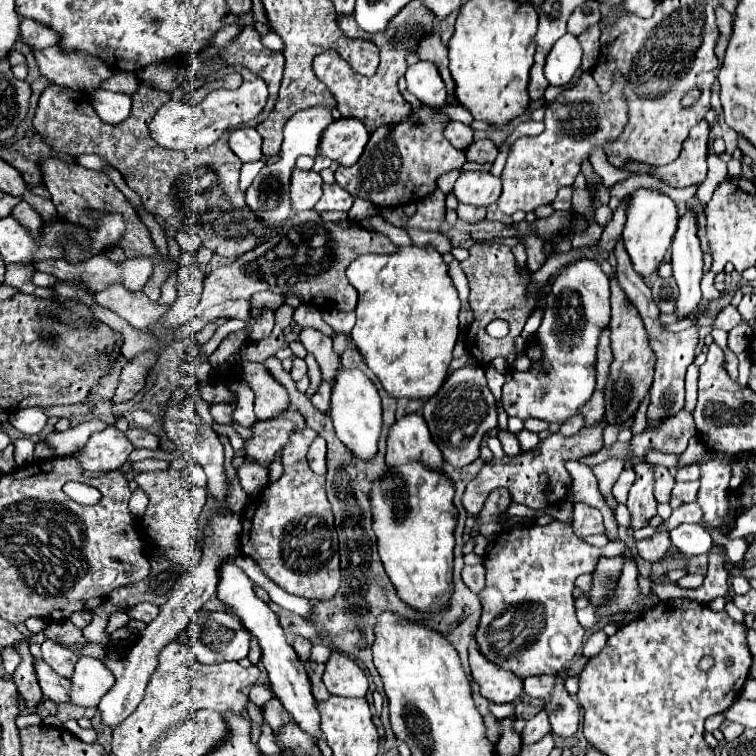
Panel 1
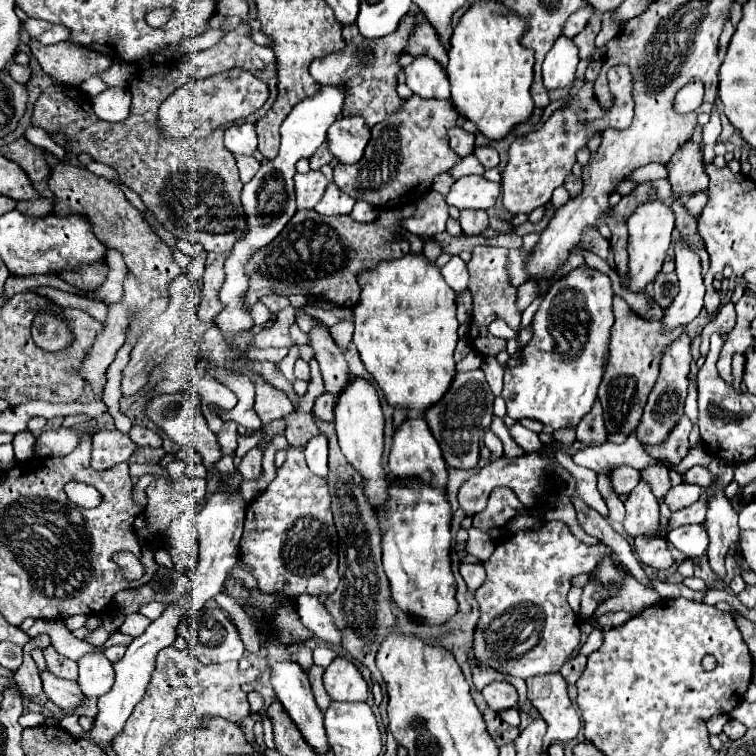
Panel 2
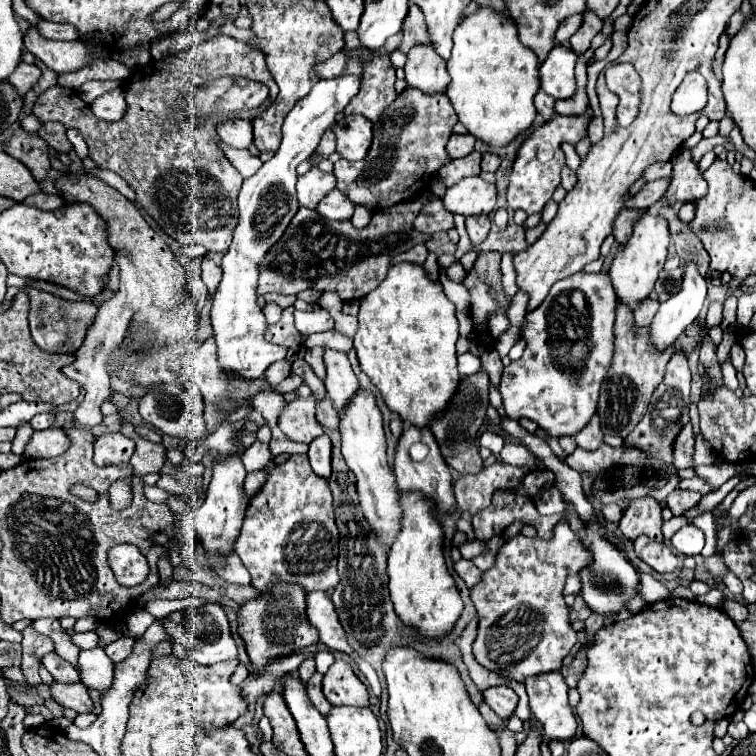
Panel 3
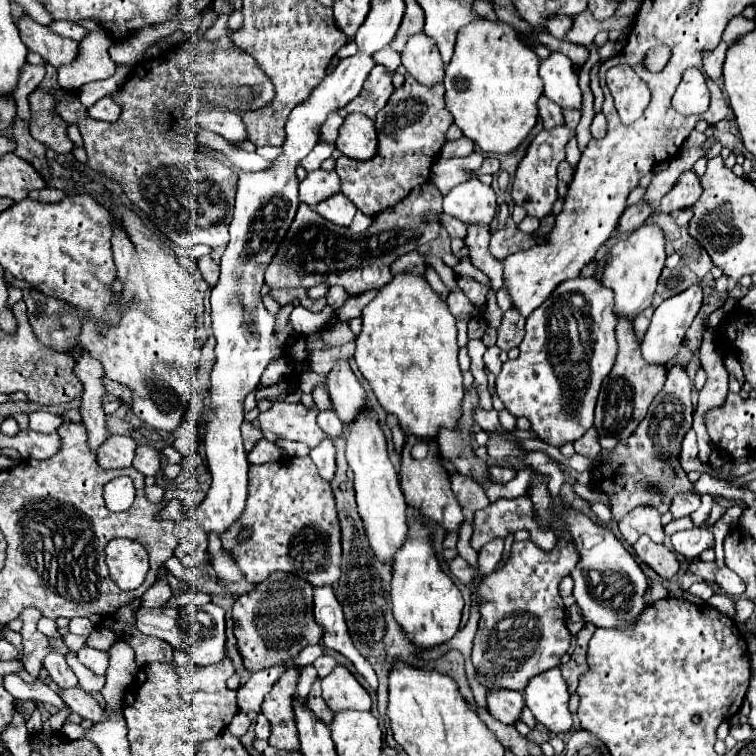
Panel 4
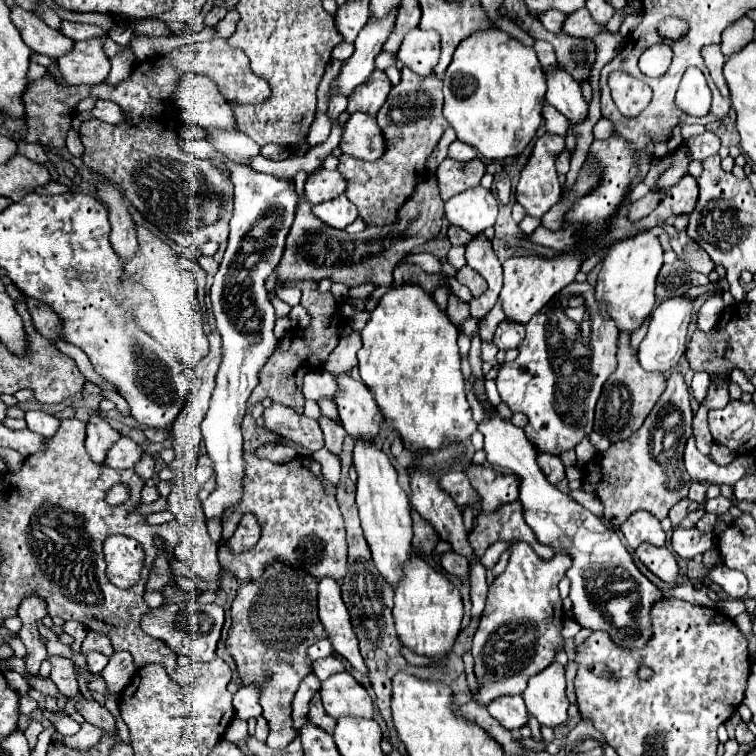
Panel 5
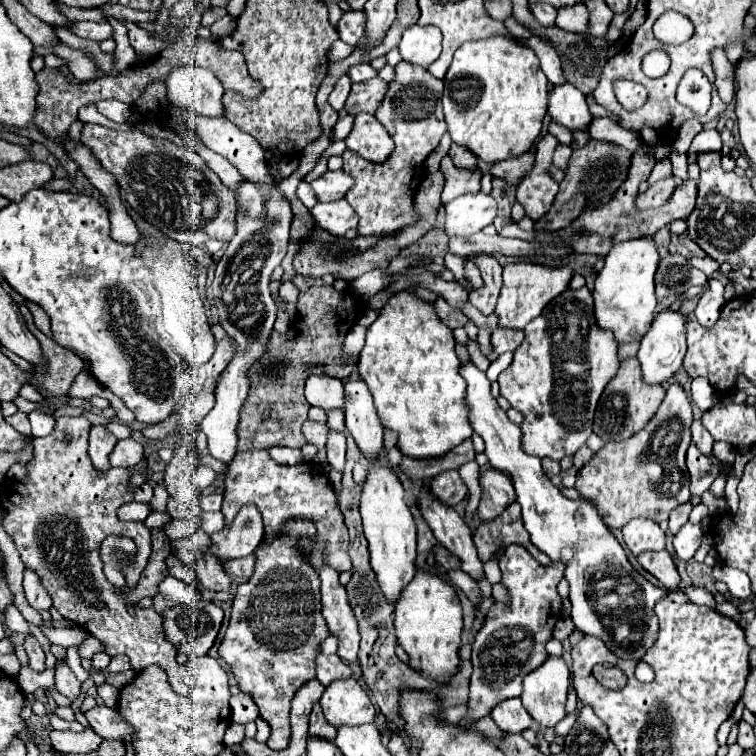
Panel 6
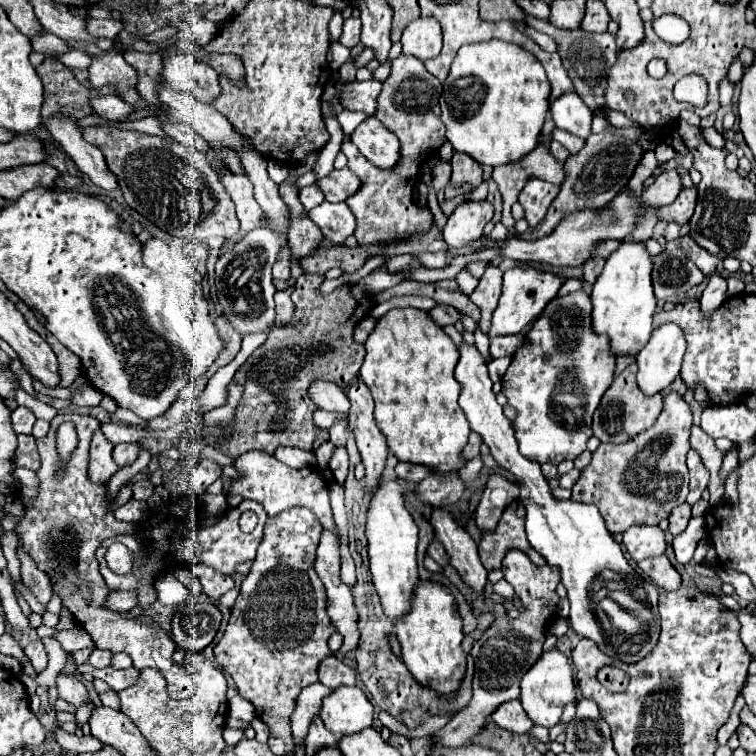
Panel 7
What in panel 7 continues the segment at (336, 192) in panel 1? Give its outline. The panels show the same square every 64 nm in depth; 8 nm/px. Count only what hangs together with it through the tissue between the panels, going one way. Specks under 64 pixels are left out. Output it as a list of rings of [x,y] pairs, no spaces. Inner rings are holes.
[[[322,202],[320,206],[310,210],[310,218],[318,224],[322,234],[336,244],[344,242],[356,228],[356,218],[352,210],[348,210],[346,202],[340,204]]]

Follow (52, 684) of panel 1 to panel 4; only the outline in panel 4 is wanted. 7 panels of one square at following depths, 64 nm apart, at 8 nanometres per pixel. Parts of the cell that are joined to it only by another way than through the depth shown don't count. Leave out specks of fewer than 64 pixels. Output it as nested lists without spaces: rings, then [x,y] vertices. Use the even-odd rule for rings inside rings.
[[[80,686],[76,688],[68,688],[68,690],[60,690],[60,698],[66,702],[66,706],[70,706],[72,712],[80,714],[82,718],[88,718],[92,722],[100,722],[104,720],[104,710],[98,706],[98,702],[84,692]]]

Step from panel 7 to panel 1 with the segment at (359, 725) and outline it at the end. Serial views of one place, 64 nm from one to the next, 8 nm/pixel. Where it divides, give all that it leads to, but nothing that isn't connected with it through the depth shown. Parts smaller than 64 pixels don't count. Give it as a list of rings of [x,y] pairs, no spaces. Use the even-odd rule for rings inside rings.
[[[332,650],[322,676],[330,694],[338,696],[366,696],[368,678],[364,670],[346,654]]]

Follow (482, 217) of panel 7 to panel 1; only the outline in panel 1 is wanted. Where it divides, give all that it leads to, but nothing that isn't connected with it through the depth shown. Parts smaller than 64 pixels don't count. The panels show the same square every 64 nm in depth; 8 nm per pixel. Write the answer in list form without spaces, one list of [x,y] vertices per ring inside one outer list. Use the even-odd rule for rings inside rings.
[[[468,170],[454,184],[454,194],[458,202],[474,206],[490,206],[500,198],[502,180],[490,172]]]

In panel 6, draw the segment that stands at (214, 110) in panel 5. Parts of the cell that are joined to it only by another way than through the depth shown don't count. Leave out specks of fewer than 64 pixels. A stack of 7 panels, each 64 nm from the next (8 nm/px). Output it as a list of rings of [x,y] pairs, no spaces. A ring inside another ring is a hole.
[[[188,64],[172,70],[166,82],[170,104],[208,118],[224,116],[224,88],[210,70]]]

